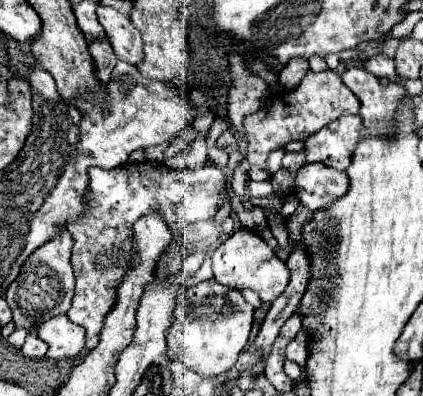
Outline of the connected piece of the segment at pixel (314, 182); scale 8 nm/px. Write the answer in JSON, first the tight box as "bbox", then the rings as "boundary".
{"bbox":[296,163,348,211],"boundary":[[[306,163],[296,173],[296,197],[300,205],[314,211],[328,207],[348,189],[348,175],[322,163]]]}

